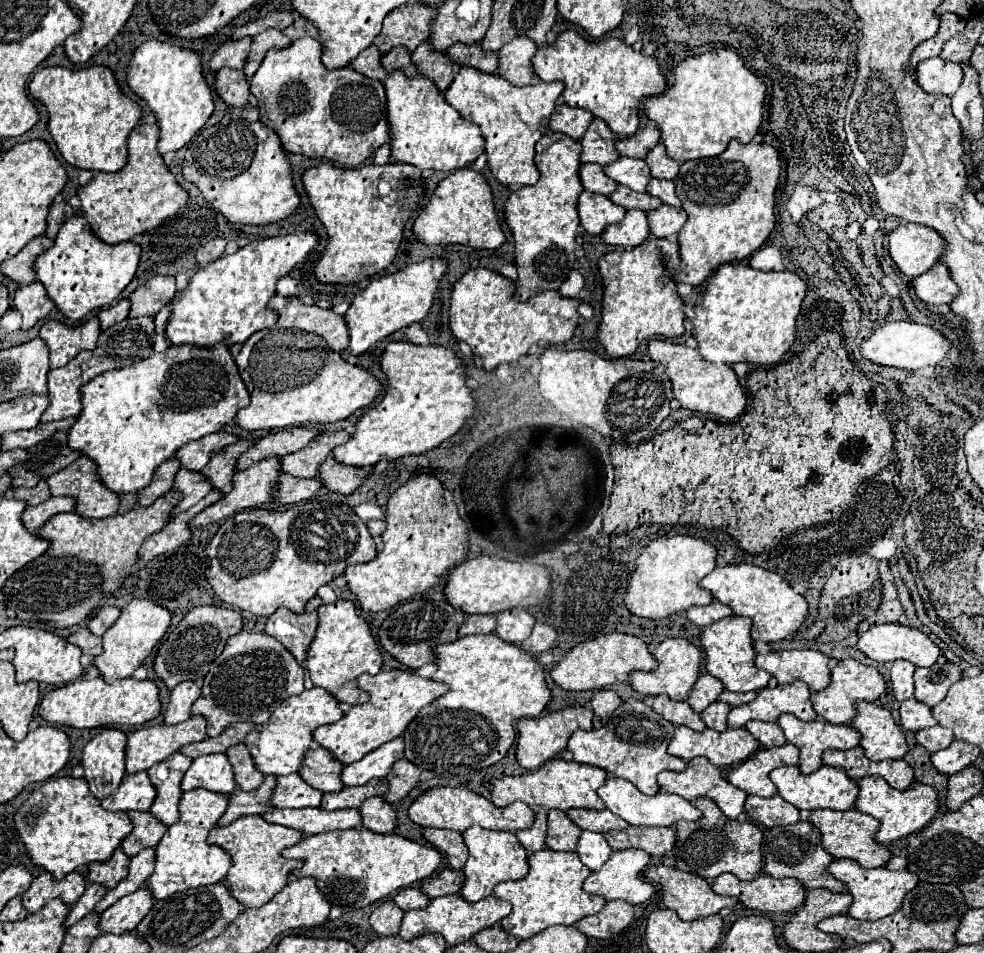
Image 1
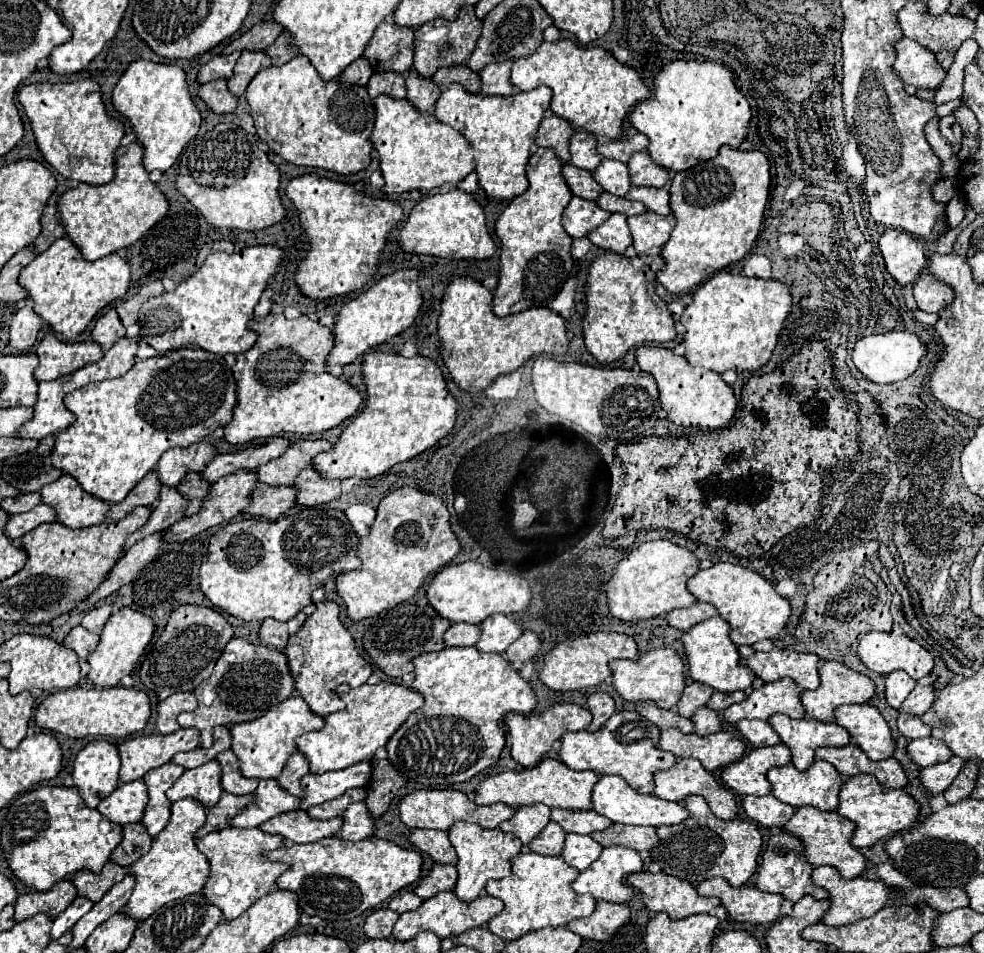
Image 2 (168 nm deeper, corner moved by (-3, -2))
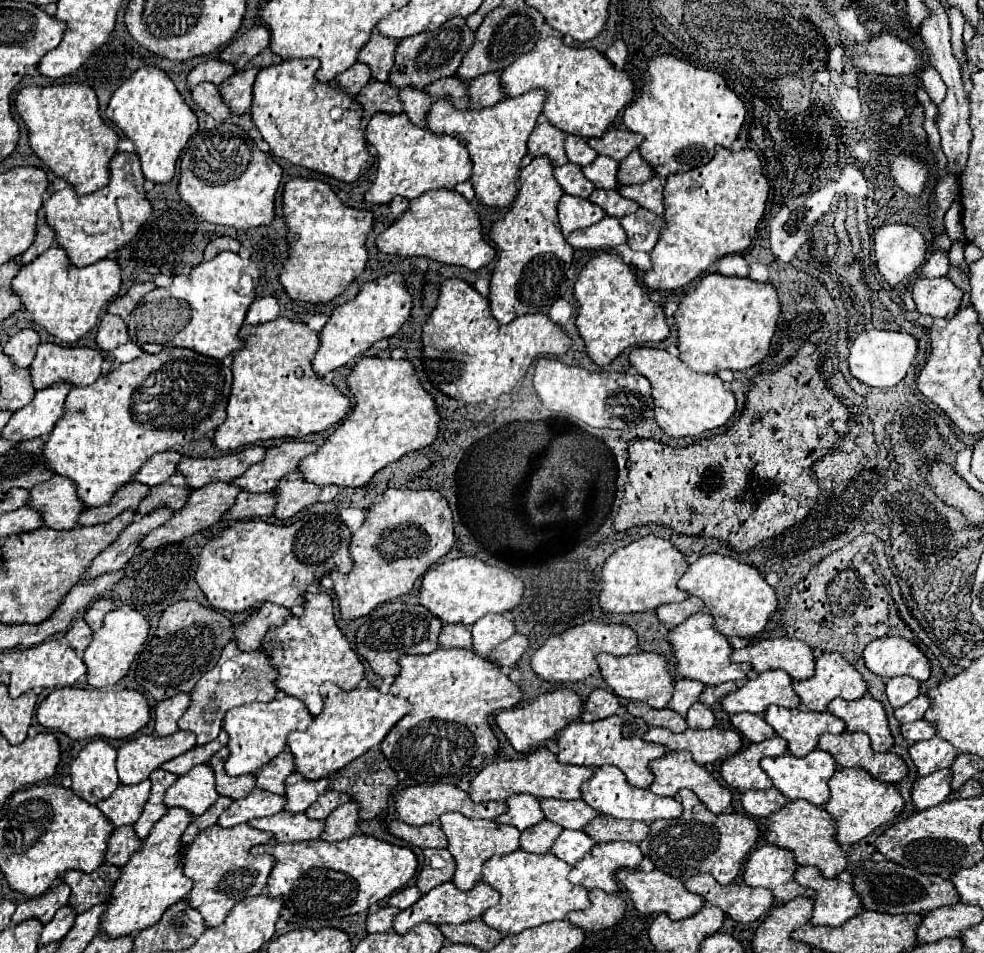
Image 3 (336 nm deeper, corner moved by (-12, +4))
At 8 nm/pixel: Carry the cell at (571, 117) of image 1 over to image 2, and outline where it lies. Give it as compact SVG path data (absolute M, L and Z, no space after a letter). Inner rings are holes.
M547 114L537 130L535 144L557 150L557 156L563 162L569 162L569 158L571 158L569 140L573 134L575 134L575 128L571 126L571 122L567 122L565 118L559 118L555 114Z

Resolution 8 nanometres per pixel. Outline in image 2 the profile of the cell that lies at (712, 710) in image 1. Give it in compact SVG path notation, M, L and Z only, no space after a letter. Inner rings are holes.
M701 706L697 708L697 712L691 716L691 720L695 722L695 734L701 734L701 736L709 736L709 734L715 734L721 730L721 720L719 720L719 714L707 706Z

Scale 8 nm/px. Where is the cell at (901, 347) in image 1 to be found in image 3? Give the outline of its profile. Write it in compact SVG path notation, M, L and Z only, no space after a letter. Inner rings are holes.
M870 330L854 338L852 346L848 348L846 360L848 360L848 370L856 380L872 388L886 388L886 386L896 386L906 376L912 360L916 358L916 352L918 352L918 342L906 332Z

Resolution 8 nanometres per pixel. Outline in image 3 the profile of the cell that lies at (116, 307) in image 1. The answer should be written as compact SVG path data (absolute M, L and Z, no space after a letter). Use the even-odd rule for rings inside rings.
M104 314L98 324L98 334L96 334L98 348L104 352L112 352L114 348L126 342L128 342L128 330L122 318L114 314Z

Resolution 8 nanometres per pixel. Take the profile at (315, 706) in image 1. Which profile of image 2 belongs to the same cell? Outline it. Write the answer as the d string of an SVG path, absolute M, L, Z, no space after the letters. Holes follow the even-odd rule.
M293 696L281 702L279 706L275 706L275 710L269 710L265 716L253 722L233 724L231 748L241 762L241 774L247 778L277 778L283 772L287 758L297 752L295 738L299 738L309 730L321 730L323 726L325 726L325 718L315 714L309 706L305 706L305 700L301 696Z

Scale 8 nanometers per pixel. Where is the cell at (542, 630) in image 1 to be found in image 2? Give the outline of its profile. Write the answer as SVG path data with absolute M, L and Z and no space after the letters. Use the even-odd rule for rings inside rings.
M525 632L517 642L513 642L513 646L509 646L509 650L505 652L505 658L513 664L529 662L539 654L541 644L543 642L535 632Z

